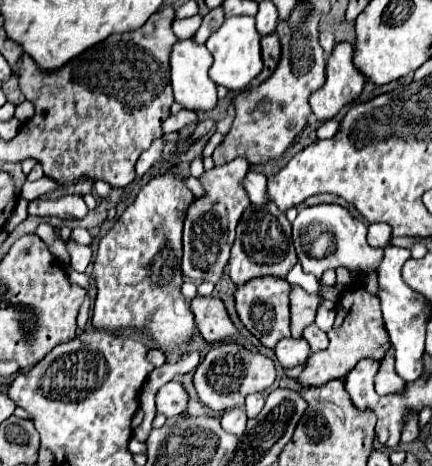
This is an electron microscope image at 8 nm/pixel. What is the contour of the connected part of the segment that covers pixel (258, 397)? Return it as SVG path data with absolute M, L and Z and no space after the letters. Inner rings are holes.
M252 393L252 395L246 397L244 409L246 409L246 415L248 415L248 417L258 415L258 411L262 411L262 407L264 407L264 397L262 397L262 393Z

